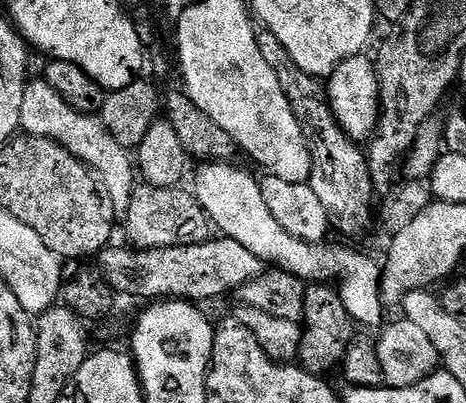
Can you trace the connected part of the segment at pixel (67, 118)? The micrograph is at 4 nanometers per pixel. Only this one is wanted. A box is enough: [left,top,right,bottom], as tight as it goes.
[20,79,136,213]

